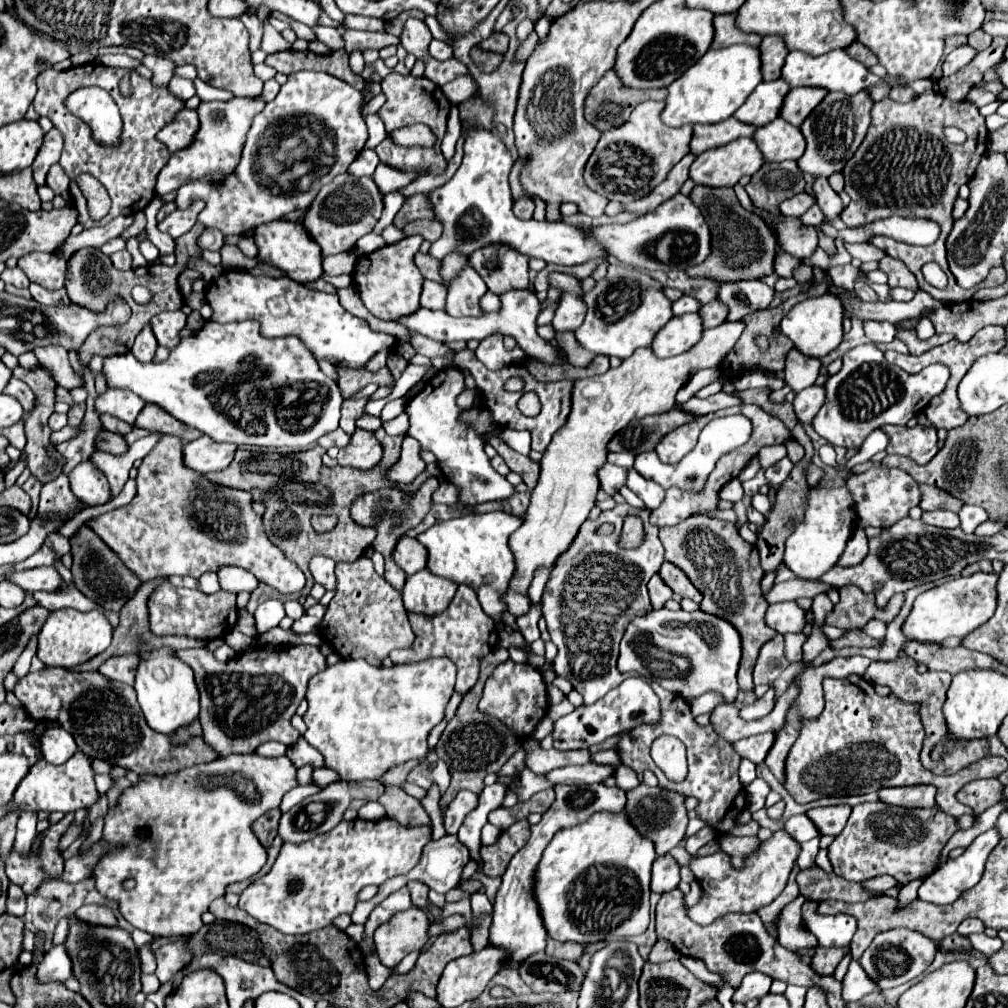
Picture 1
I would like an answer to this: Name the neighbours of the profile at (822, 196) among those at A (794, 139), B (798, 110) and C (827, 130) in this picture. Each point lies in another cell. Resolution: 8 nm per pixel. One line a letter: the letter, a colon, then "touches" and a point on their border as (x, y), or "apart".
A: apart
B: apart
C: touches (820, 176)

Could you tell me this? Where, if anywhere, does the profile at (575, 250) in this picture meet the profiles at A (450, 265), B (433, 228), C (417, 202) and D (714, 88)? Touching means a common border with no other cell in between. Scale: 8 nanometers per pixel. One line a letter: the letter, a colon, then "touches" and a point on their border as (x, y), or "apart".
A: touches (456, 251)
B: touches (442, 229)
C: touches (432, 206)
D: apart

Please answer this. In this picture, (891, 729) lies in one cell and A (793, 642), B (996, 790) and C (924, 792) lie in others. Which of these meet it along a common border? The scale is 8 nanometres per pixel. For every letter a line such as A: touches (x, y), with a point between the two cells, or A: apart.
A: apart
B: touches (964, 785)
C: touches (914, 785)

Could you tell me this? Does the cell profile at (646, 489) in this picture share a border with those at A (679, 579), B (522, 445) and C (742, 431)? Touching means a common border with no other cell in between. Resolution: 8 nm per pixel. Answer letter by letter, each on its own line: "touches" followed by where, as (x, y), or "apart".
A: apart
B: apart
C: touches (649, 479)

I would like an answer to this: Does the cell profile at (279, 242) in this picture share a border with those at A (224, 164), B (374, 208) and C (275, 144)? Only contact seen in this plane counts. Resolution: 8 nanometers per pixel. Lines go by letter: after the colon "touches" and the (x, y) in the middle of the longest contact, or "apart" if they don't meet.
A: apart
B: touches (312, 238)
C: touches (268, 222)

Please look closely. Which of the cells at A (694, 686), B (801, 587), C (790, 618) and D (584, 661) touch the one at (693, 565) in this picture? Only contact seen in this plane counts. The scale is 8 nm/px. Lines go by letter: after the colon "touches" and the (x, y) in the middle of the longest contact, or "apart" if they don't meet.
A: touches (737, 636)
B: touches (765, 599)
C: touches (766, 624)
D: touches (661, 544)

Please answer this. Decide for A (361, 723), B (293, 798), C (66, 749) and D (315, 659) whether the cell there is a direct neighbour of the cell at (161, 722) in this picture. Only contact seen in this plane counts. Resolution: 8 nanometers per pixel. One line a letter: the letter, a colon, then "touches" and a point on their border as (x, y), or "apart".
A: apart
B: apart
C: apart
D: touches (193, 676)

